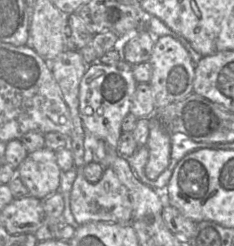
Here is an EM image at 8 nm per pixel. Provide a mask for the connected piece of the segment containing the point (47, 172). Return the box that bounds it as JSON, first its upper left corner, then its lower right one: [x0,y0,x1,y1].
[16,147,61,200]

